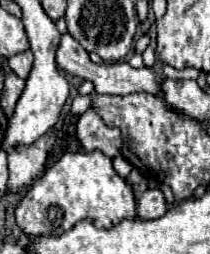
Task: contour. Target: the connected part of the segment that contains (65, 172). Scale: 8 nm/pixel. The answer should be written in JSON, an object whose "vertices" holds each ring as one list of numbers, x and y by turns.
{"vertices":[[101,151,65,153,45,175,25,193,17,211,17,225,27,237,63,235,77,221,91,221,99,229,111,229,123,219,135,219,135,197,131,185,117,175,111,159]]}

